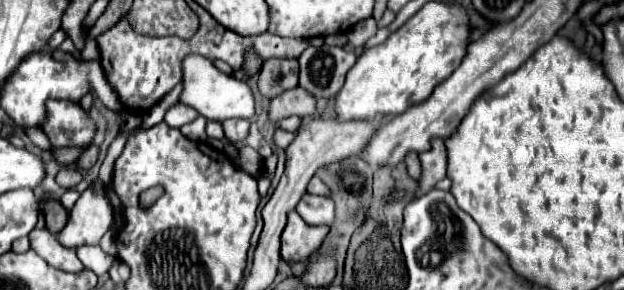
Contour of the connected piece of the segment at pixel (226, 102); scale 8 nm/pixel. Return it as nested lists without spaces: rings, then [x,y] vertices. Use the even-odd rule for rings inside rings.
[[[188,54],[182,60],[182,94],[178,102],[198,110],[206,120],[224,122],[228,118],[252,118],[254,116],[254,96],[244,80],[220,72],[208,58],[200,54]]]

